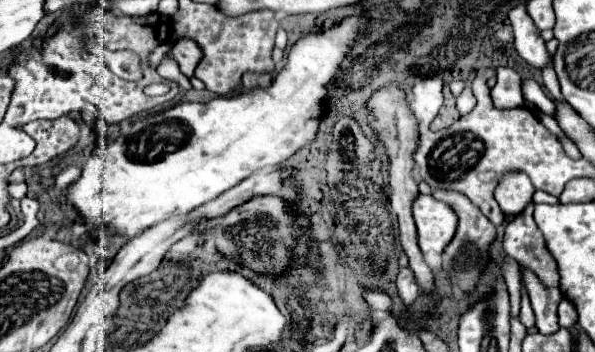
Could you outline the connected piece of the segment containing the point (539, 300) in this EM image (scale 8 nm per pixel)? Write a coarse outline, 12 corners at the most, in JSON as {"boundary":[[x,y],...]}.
{"boundary":[[521,267],[523,285],[535,311],[539,333],[559,329],[561,291],[543,287],[533,271]]}

